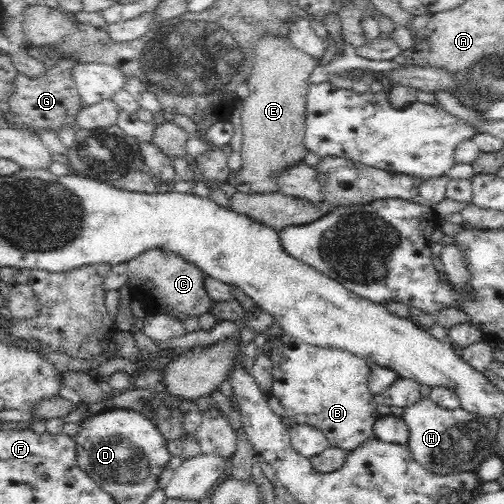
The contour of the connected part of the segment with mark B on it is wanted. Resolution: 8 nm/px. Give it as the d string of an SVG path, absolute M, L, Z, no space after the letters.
M282 334L269 347L273 364L270 394L285 408L291 424L314 426L326 434L330 447L354 450L372 437L380 414L367 387L371 364L355 354L336 347L319 347Z

